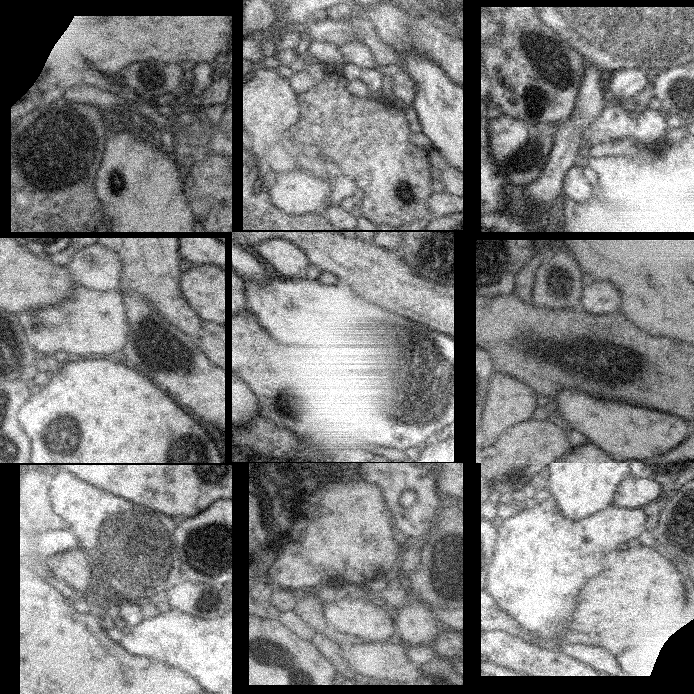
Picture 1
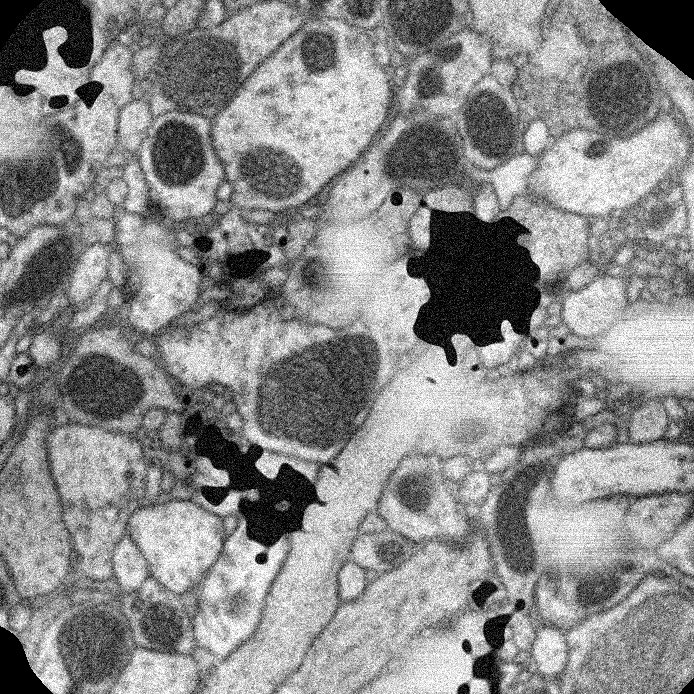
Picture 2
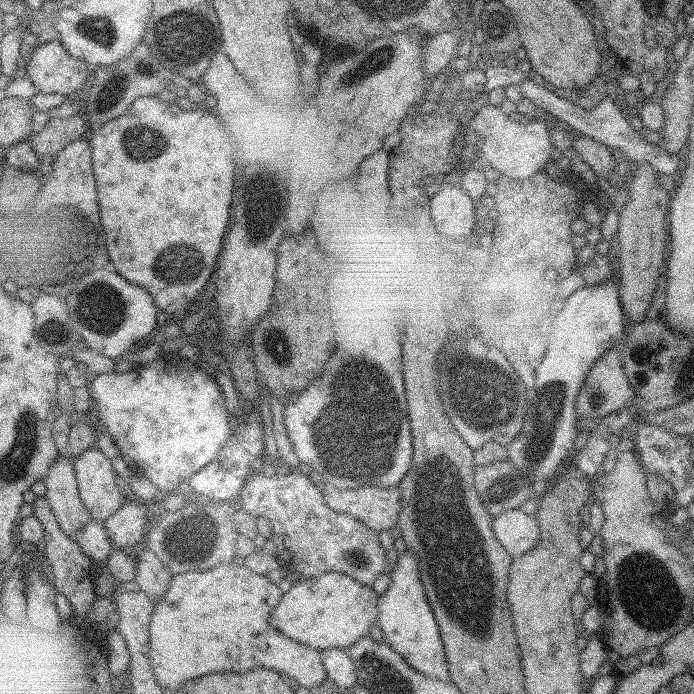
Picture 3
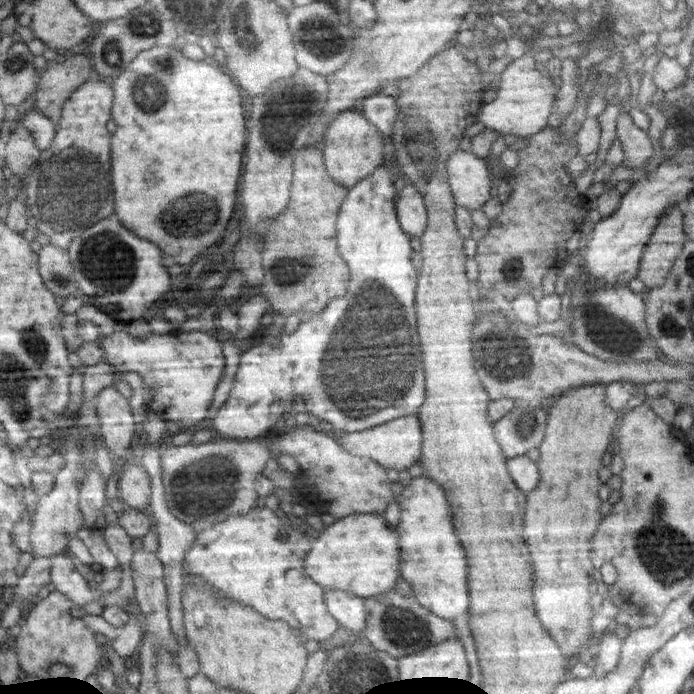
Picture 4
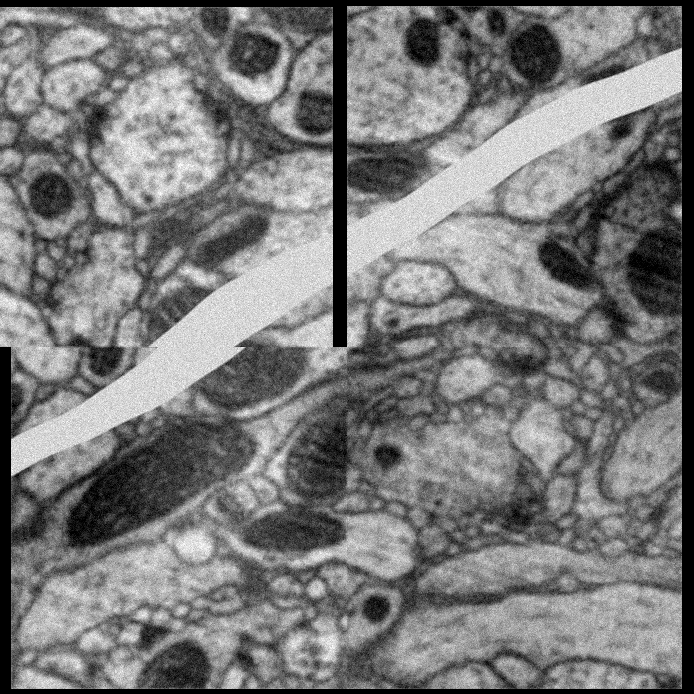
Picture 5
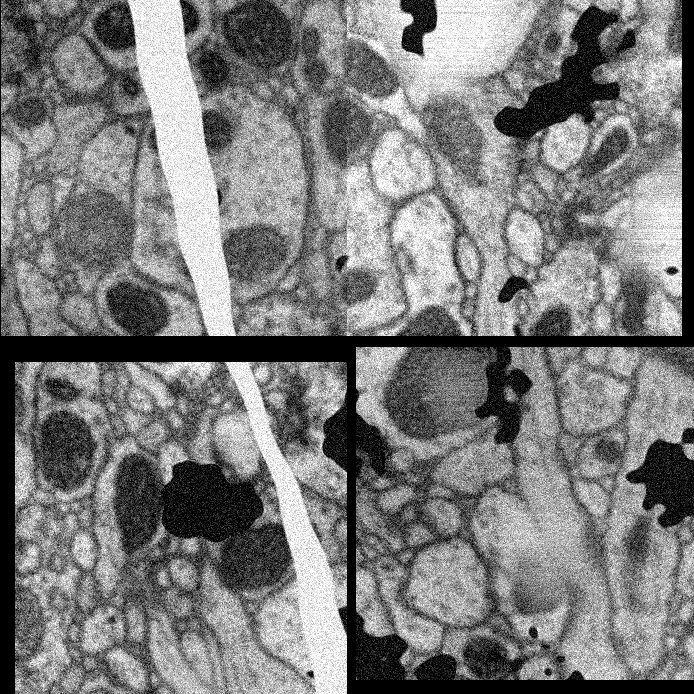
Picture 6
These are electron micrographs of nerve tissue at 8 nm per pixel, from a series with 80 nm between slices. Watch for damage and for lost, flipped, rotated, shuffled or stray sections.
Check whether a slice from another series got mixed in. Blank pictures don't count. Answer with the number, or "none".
none

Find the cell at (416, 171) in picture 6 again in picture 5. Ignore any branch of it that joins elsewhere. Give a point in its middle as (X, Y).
(416, 284)

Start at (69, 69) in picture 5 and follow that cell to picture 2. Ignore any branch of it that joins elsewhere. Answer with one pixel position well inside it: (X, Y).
(90, 269)

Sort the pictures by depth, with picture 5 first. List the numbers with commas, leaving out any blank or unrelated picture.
5, 3, 1, 4, 2, 6

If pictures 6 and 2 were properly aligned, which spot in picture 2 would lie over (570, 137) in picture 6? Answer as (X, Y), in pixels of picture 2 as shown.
(599, 305)

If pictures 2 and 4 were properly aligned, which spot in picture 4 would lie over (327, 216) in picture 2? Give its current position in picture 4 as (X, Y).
(259, 211)

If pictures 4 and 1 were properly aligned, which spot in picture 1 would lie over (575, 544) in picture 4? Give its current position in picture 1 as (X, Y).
(681, 289)

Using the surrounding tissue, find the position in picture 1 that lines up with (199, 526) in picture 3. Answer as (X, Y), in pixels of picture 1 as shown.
(449, 554)

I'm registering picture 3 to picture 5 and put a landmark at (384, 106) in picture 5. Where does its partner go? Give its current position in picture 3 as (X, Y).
(194, 197)

